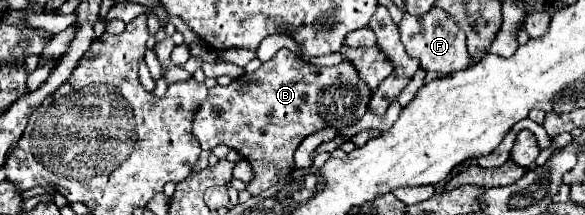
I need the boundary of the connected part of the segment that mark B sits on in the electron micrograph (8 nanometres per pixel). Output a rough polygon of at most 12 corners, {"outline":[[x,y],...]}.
{"outline":[[281,48],[211,88],[193,118],[203,151],[253,166],[255,197],[293,172],[303,138],[367,114],[351,62]]}

